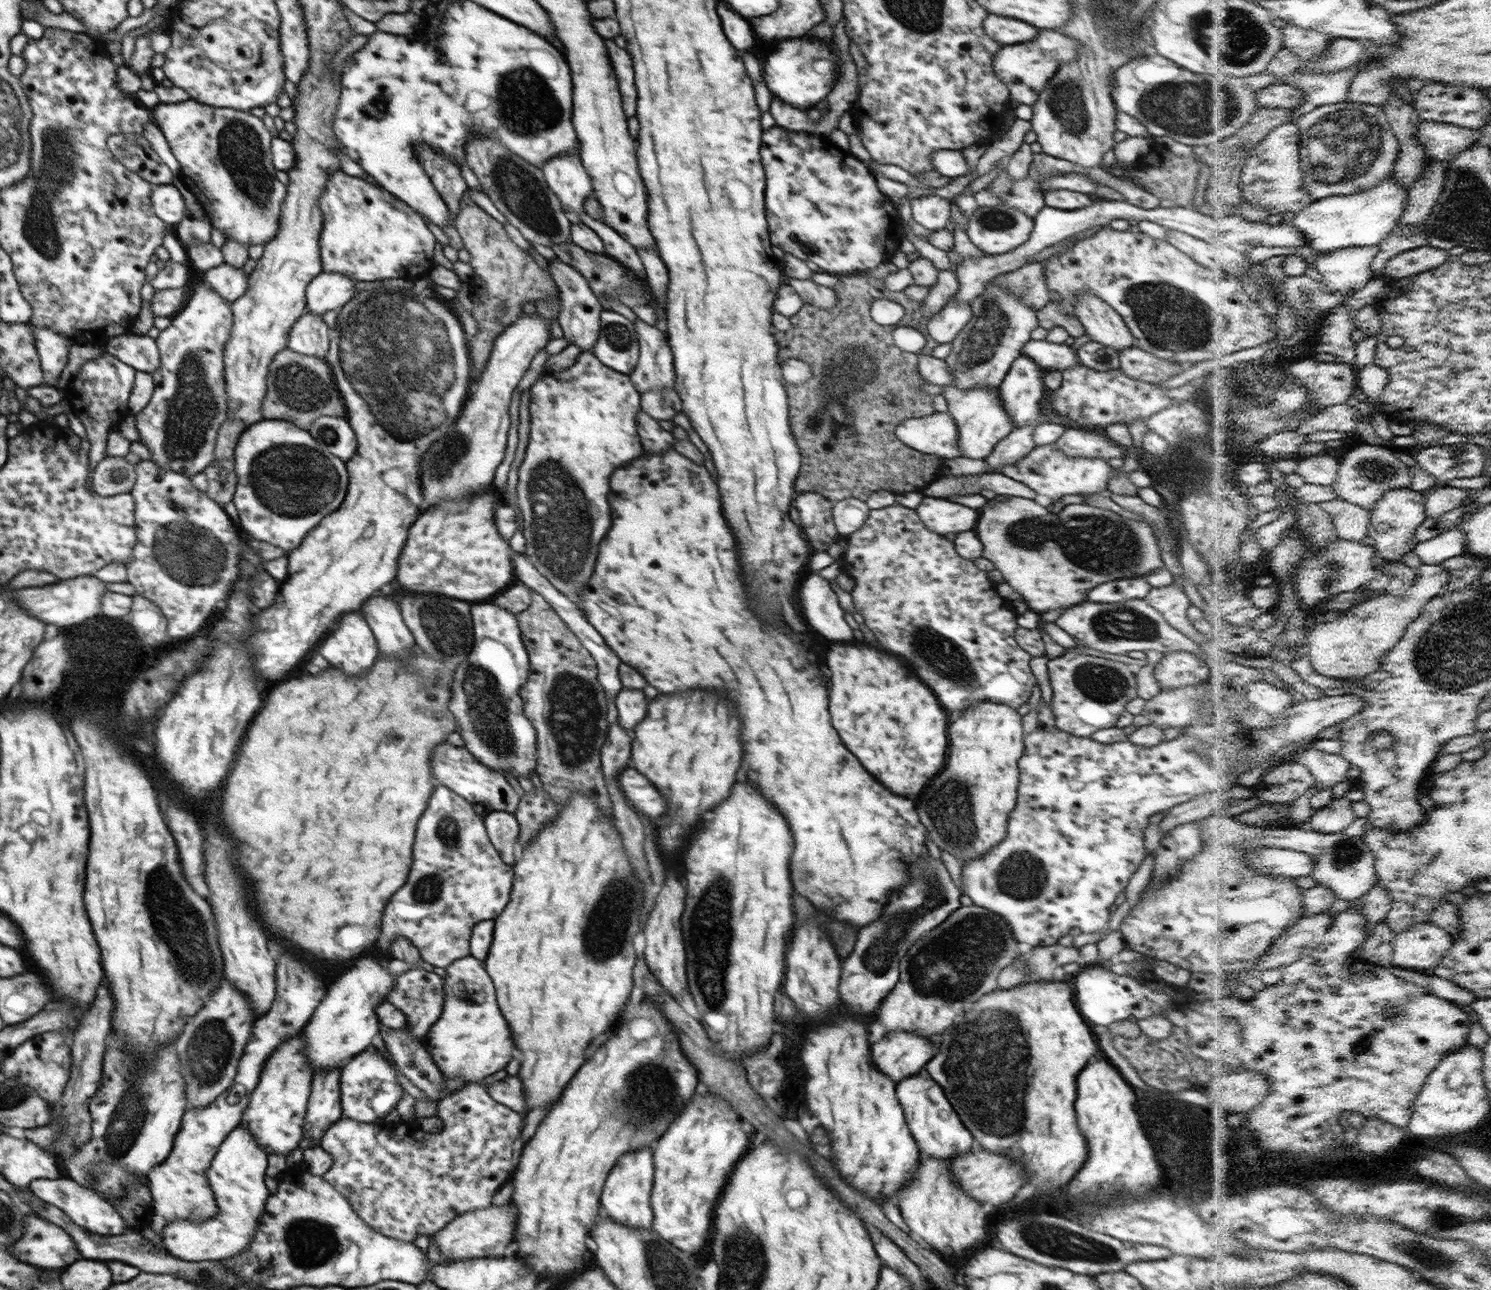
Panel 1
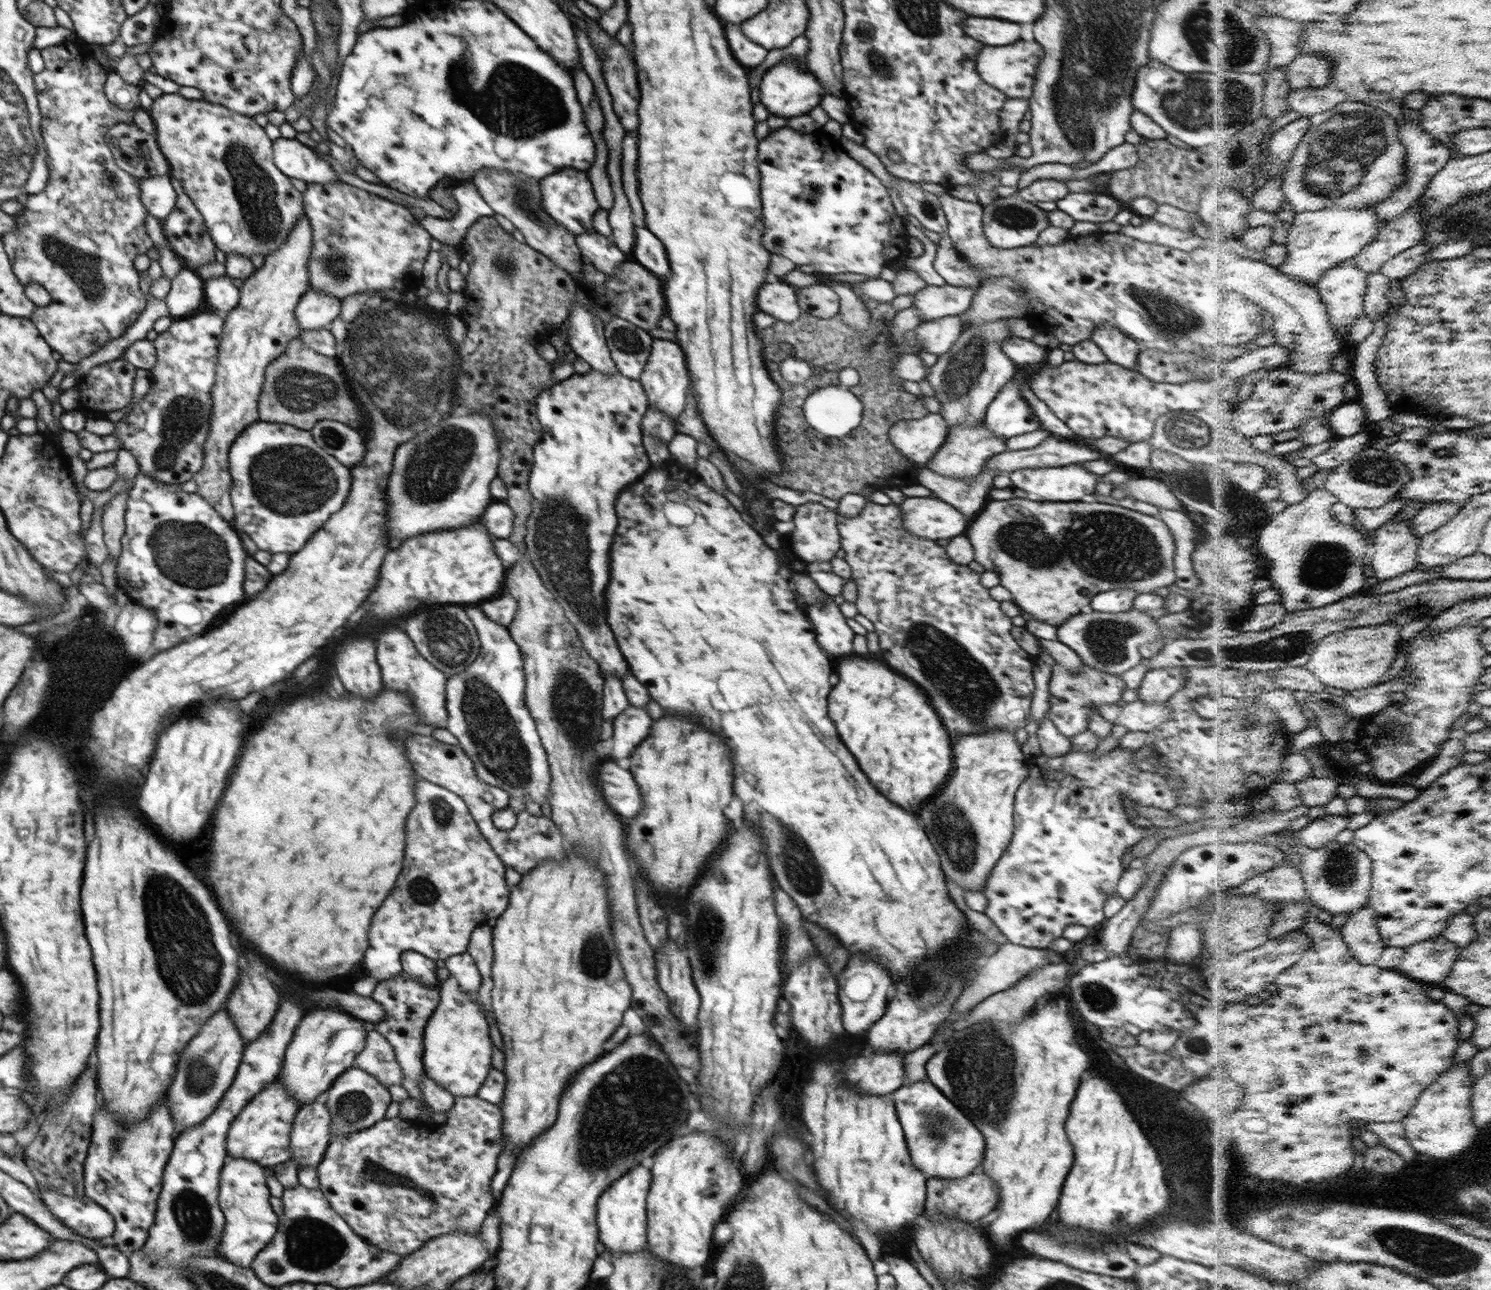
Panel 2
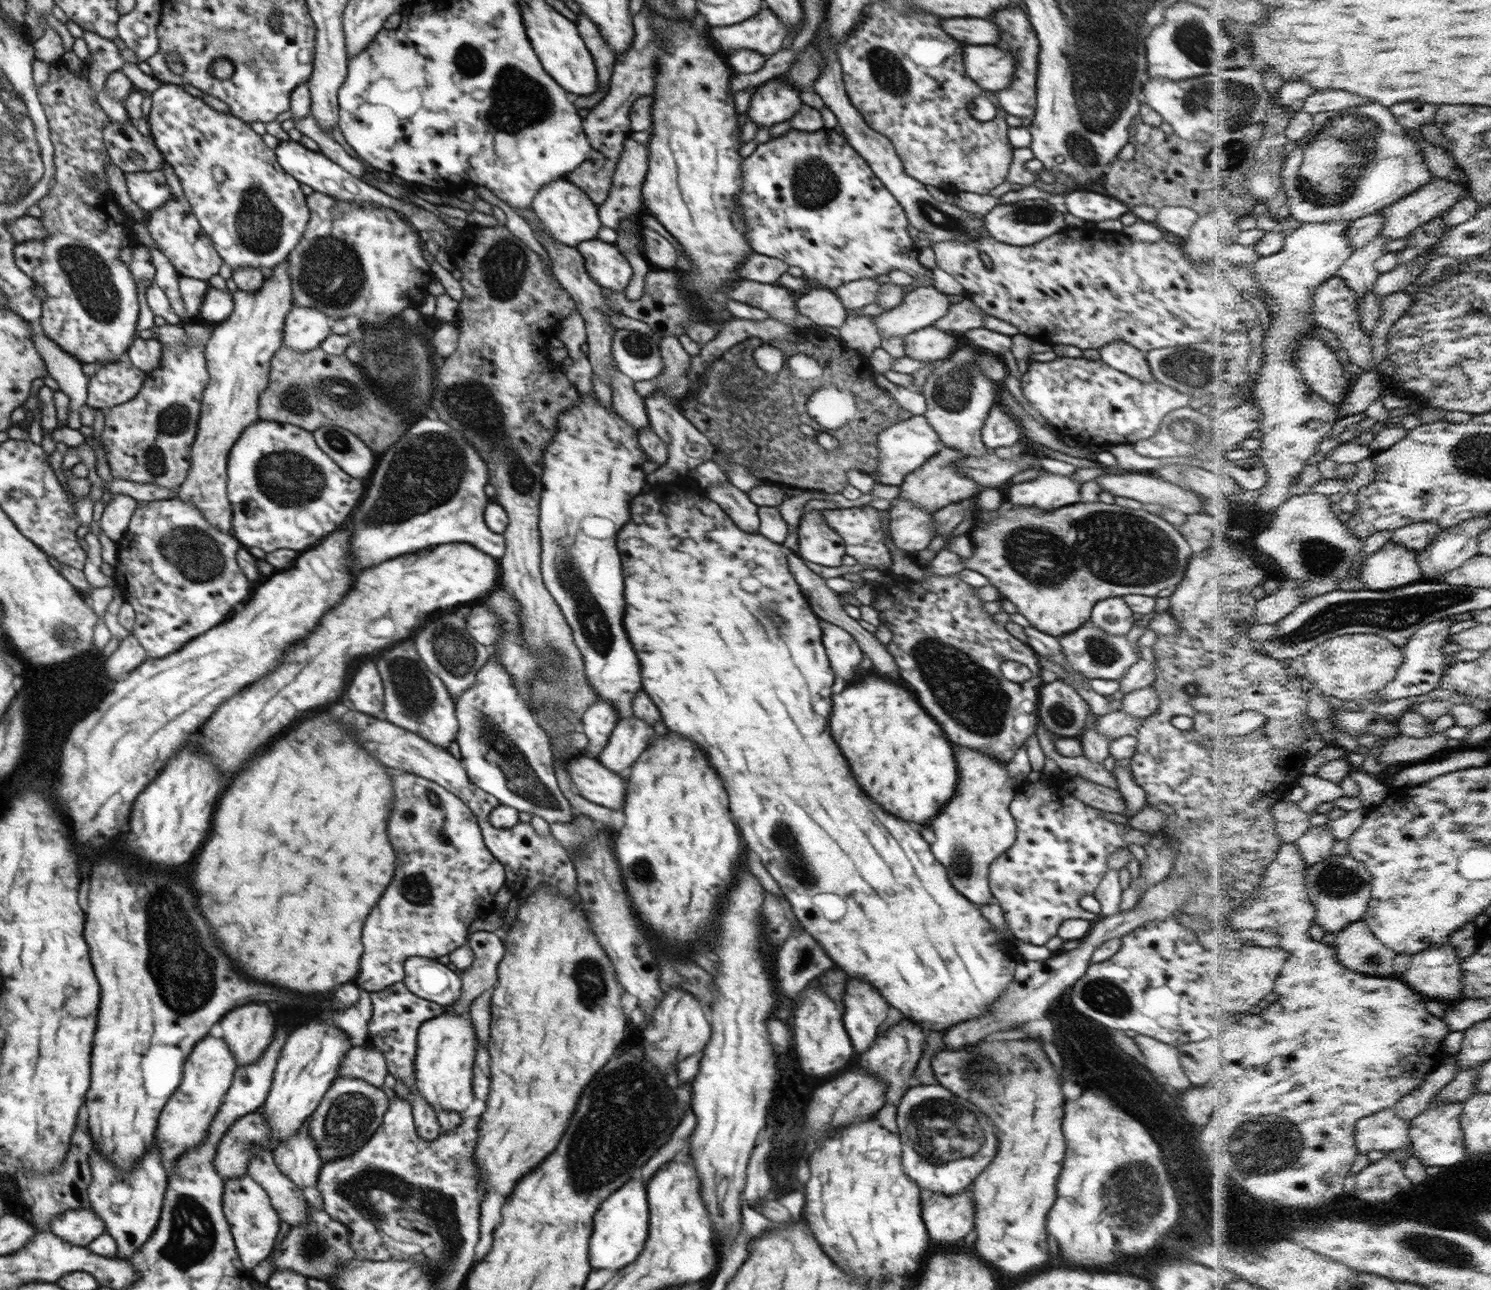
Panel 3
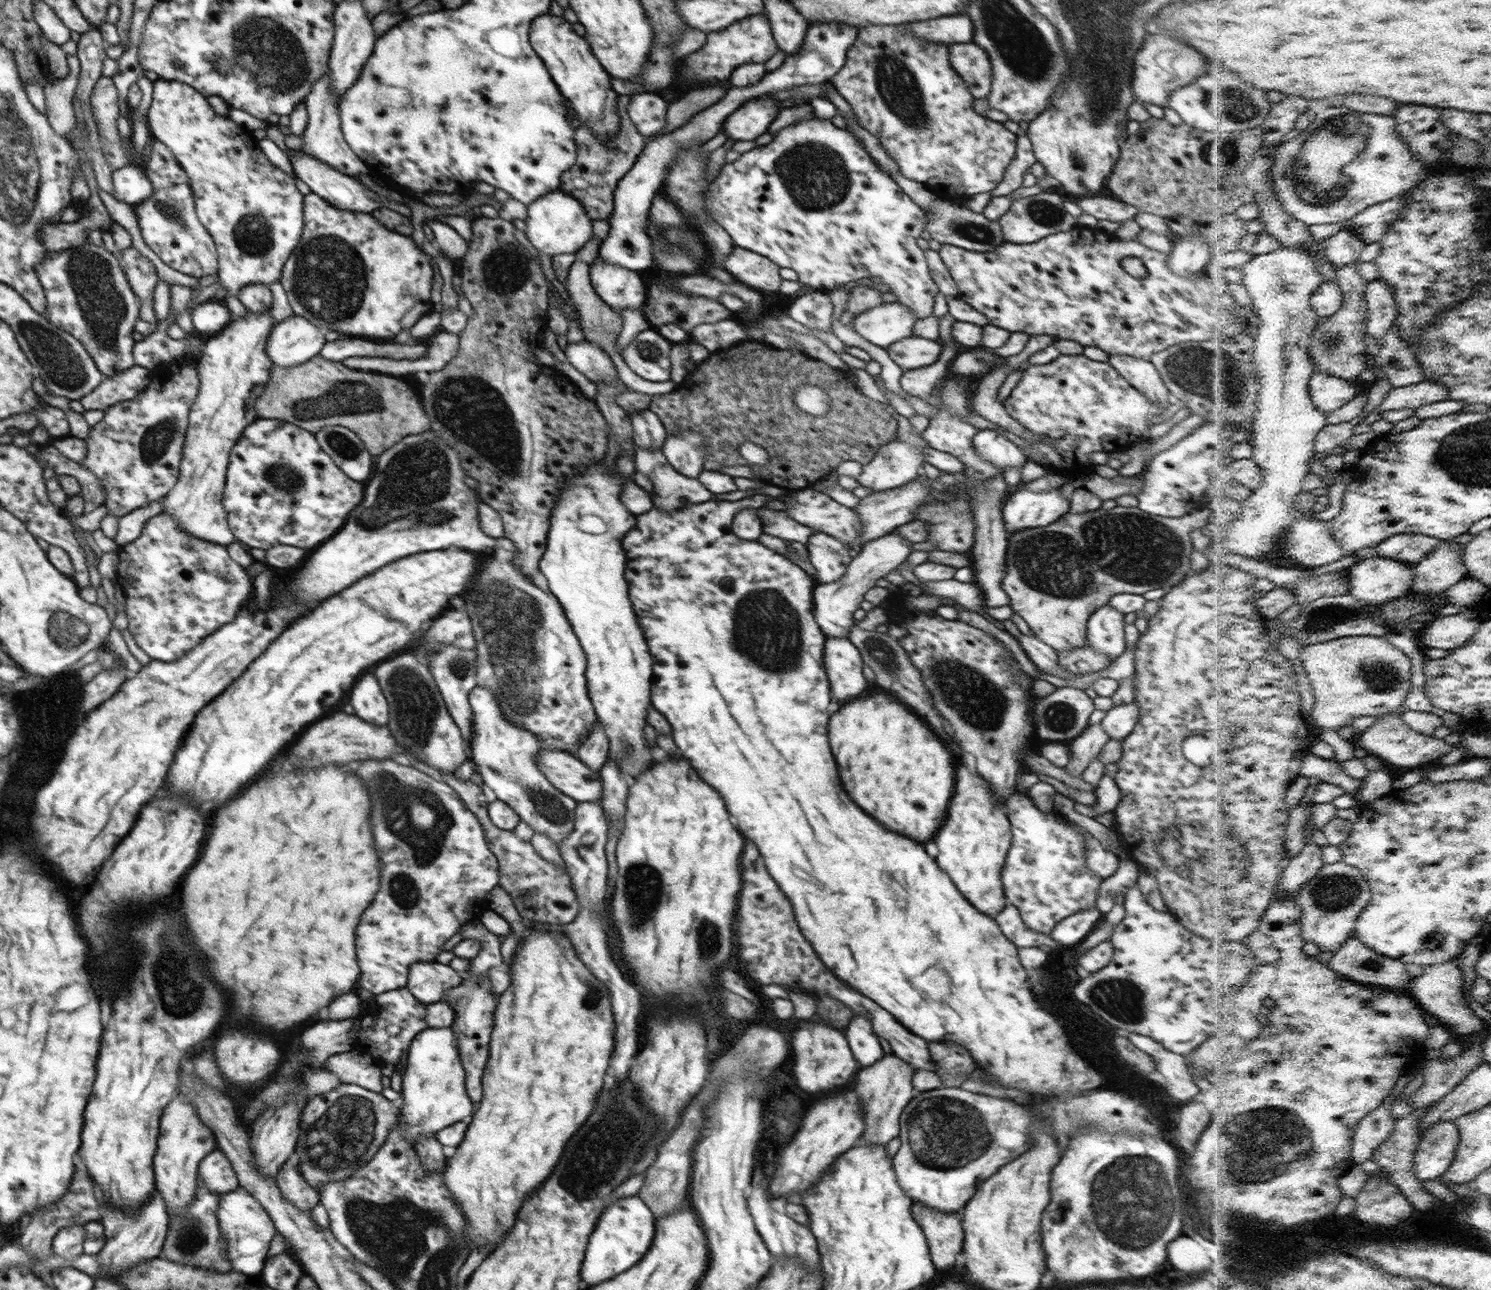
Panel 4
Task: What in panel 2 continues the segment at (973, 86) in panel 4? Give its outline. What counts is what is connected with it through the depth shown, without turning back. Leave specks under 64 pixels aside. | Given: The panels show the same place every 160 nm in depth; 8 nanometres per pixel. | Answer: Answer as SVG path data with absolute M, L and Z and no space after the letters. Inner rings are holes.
M1017 41L1014 44L1005 46L987 46L985 45L978 52L976 61L976 70L980 78L986 84L1003 92L1010 98L1021 98L1028 100L1033 93L1033 84L1035 83L1036 71L1040 59L1043 59L1044 49L1034 42Z

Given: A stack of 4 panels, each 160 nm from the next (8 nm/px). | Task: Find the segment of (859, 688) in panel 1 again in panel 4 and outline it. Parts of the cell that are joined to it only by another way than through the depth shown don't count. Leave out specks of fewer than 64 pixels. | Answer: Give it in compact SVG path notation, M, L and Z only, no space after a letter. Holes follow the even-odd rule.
M872 693L870 700L856 700L854 704L846 704L836 712L828 724L828 738L844 790L848 796L852 796L852 800L856 800L856 804L860 804L860 808L864 808L864 812L868 812L868 816L878 820L884 828L908 834L918 842L932 840L928 836L936 834L944 824L946 810L954 794L956 768L948 748L918 716L914 716L906 706L898 704L890 694Z

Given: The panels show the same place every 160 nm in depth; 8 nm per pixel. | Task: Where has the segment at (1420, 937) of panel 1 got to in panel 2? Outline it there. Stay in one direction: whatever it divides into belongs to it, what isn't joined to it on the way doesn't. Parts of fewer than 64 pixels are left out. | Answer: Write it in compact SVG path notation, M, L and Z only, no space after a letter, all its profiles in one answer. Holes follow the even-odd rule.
M1441 935L1408 947L1400 971L1416 981L1445 988L1462 951Z

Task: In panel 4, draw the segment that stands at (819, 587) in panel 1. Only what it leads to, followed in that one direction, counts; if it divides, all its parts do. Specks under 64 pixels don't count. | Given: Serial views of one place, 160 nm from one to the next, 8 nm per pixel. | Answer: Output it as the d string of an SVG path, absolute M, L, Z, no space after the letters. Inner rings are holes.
M828 636L825 640L824 669L834 700L848 702L866 692L870 684L864 679L860 651L847 638Z

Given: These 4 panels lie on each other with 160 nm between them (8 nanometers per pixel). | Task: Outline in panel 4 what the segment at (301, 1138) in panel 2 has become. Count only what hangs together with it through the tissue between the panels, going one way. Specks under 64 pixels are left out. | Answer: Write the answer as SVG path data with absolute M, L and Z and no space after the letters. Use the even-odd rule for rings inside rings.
M293 1154L275 1176L275 1182L283 1197L295 1204L302 1212L311 1214L311 1210L319 1203L319 1193L314 1190L300 1174L297 1157Z

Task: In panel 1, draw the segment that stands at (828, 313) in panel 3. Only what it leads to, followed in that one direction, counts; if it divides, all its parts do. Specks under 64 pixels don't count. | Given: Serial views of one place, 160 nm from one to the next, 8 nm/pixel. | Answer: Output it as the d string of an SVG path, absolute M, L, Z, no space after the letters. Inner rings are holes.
M790 278L788 284L800 295L803 304L806 306L817 306L823 312L829 312L835 307L839 307L840 297L832 288L822 286L812 279Z

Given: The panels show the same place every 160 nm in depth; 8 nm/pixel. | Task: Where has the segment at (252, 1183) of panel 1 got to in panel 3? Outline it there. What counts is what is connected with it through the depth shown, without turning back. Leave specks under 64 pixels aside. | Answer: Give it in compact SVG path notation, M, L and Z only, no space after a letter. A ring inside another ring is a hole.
M247 1174L225 1181L222 1206L240 1260L246 1270L253 1269L274 1250L274 1240L280 1230L280 1217L270 1204L267 1192Z

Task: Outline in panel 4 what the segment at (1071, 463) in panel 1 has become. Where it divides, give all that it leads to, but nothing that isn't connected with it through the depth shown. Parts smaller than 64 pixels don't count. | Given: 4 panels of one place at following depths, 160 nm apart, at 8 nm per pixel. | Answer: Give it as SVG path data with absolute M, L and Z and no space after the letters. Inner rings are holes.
M1023 486L1009 493L1002 507L1002 516L1004 516L1004 525L1008 532L1008 538L1016 531L1046 527L1061 516L1064 516L1071 509L1069 501L1060 495L1060 488L1052 489L1051 491L1033 492L1030 489L1024 489Z

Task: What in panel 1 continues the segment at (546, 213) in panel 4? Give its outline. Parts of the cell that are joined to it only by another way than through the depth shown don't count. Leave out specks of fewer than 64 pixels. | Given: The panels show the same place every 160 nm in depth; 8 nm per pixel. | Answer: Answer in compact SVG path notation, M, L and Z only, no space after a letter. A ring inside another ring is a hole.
M563 154L557 156L541 166L544 180L556 196L560 199L560 204L565 212L574 219L584 210L587 198L593 194L590 175L586 172L581 158L578 154Z

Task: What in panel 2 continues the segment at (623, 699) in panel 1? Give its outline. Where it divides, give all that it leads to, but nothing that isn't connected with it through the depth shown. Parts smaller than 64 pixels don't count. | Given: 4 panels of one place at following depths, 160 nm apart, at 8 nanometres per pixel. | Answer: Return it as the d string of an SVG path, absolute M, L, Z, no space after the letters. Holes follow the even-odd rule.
M629 707L613 718L613 740L609 760L628 758L633 750L649 735L653 720L645 708Z

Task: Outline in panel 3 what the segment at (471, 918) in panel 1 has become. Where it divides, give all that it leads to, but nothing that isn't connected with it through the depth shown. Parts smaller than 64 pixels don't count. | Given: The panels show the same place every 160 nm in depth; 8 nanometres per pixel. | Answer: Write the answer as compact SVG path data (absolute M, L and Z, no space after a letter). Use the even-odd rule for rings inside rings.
M398 771L392 776L392 786L396 804L388 816L388 838L400 854L396 854L396 876L368 914L362 930L364 956L356 984L369 993L403 982L404 961L411 956L437 960L467 945L472 922L496 911L494 898L506 882L504 866L486 848L476 815L463 800L436 782L412 773Z

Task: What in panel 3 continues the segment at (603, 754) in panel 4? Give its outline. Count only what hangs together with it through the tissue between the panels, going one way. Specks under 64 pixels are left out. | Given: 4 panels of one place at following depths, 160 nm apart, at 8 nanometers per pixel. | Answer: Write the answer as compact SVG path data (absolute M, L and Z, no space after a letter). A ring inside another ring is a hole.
M600 700L584 711L582 731L587 734L588 746L583 750L583 754L598 758L601 751L607 747L610 735L619 721L618 715L615 706Z

